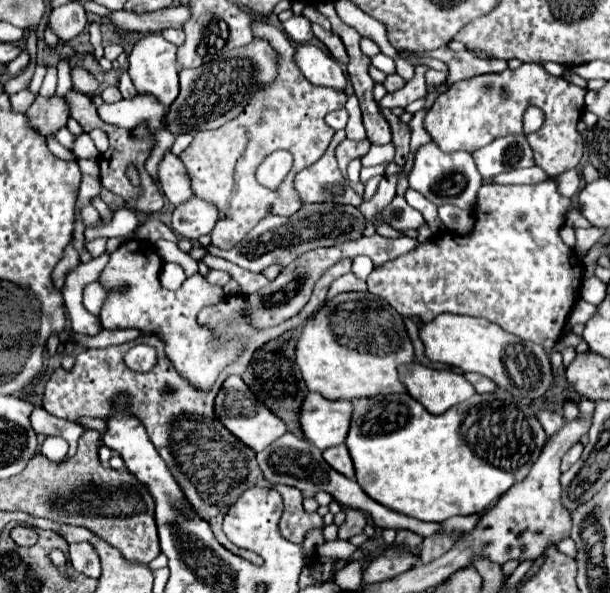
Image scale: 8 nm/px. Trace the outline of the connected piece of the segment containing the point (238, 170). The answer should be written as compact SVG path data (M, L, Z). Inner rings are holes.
M256 23L254 37L270 41L270 45L278 51L280 67L276 81L260 89L248 107L230 123L214 131L198 131L190 147L186 147L180 155L192 179L194 195L218 207L220 217L212 231L212 245L218 249L232 249L238 245L238 241L242 241L242 237L254 229L262 217L270 213L290 215L302 207L302 201L294 189L294 177L298 171L314 165L324 155L326 145L334 135L334 129L324 123L324 117L330 111L342 109L348 99L346 93L330 87L316 87L306 81L298 65L294 65L294 45L284 31L268 23ZM276 149L290 151L294 155L294 167L280 189L270 191L256 181L254 173L266 155L274 153Z

